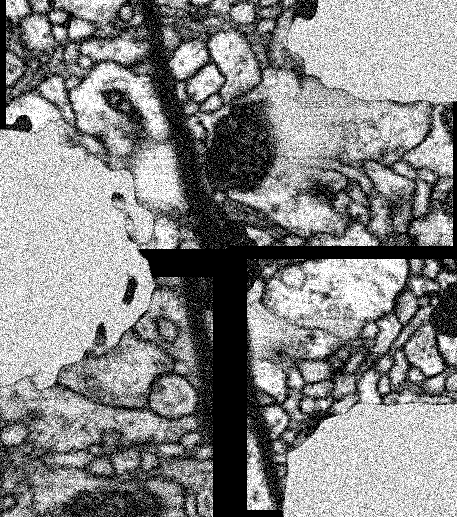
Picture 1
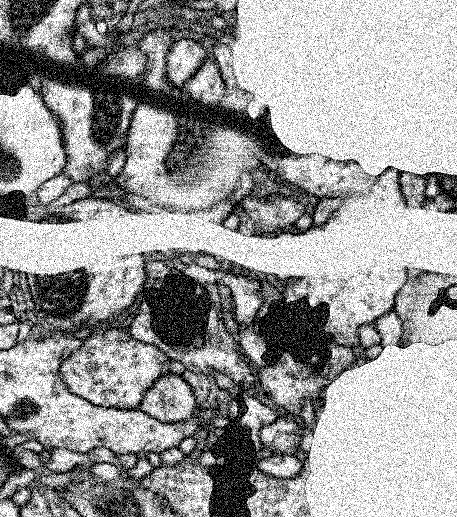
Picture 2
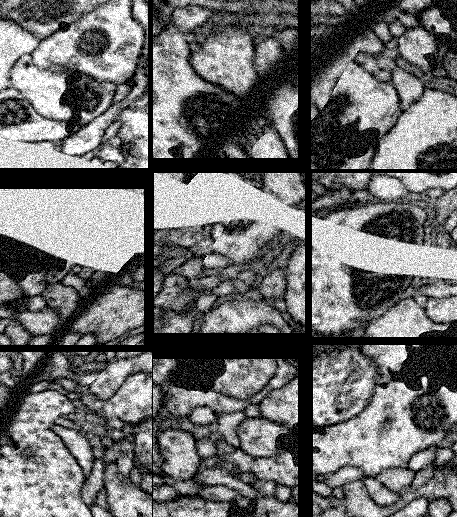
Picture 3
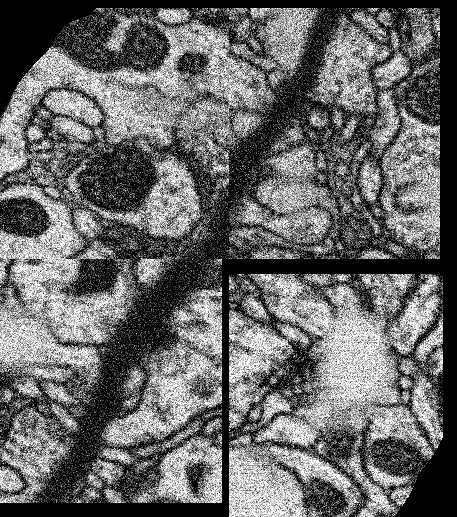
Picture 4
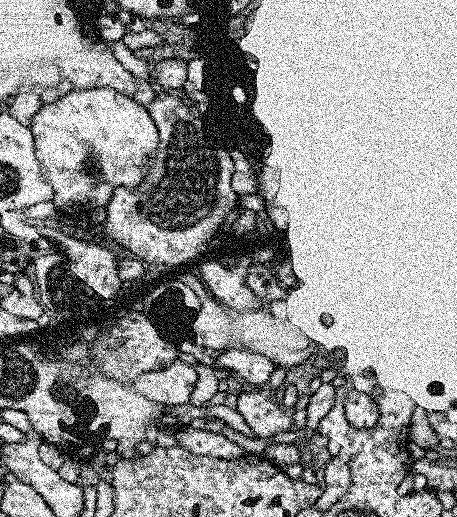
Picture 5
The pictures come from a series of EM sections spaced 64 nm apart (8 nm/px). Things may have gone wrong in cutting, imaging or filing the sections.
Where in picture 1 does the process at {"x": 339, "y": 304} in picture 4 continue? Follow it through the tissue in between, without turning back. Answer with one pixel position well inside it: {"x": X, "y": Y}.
{"x": 391, "y": 329}

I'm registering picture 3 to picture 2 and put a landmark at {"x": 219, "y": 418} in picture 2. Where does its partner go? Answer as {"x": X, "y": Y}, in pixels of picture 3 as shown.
{"x": 212, "y": 451}

